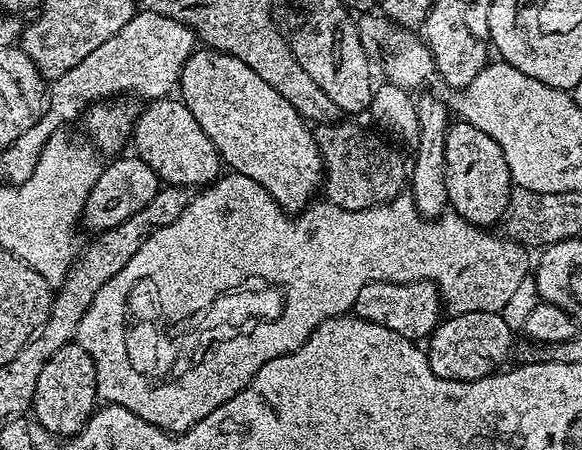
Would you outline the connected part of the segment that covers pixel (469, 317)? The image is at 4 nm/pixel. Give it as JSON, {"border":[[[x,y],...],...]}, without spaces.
{"border":[[[477,310],[463,314],[451,313],[449,317],[441,319],[425,347],[426,358],[436,376],[457,382],[476,382],[499,373],[509,363],[506,361],[510,358],[516,334],[510,330],[501,314]]]}

